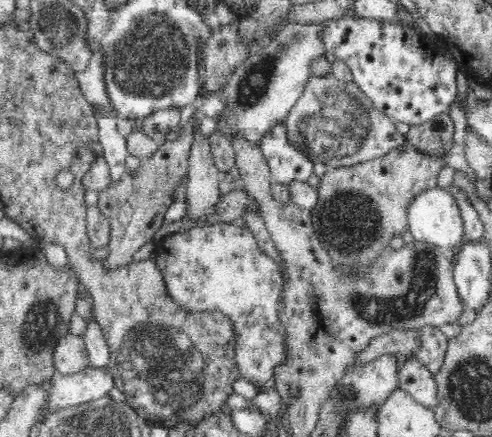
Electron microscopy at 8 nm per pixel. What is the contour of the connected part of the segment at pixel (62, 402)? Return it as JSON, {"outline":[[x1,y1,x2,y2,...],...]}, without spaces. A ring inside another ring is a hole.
{"outline":[[89,364,85,370,68,375,61,375,56,370,51,382,47,414,105,395,112,396,116,402,127,402,127,396,116,386,115,374,109,367,100,369]]}

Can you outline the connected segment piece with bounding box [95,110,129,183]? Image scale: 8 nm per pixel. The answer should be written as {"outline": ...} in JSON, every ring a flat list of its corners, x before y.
{"outline":[[116,110,107,115,95,114,99,128,99,142,103,157,107,160,112,175,112,182,122,180,124,175,124,160,129,154,127,143,116,127,118,112]]}

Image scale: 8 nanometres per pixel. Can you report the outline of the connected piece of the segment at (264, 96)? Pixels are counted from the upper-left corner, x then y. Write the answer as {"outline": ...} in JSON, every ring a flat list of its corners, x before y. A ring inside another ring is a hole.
{"outline":[[325,22,282,25,277,34,255,49,250,58,236,64,234,74,230,74,225,85,227,105,218,116,216,130,229,140,236,132,241,132,244,139,258,146,270,126,287,119,291,108,303,95,308,80,314,76,311,64,327,52,323,40,323,32,327,29]]}

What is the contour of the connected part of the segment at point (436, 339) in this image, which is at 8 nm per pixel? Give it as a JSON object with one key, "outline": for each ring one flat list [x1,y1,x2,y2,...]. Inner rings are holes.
{"outline":[[428,325,420,327,419,330,422,333,422,348,415,355,399,355,399,371,405,360,418,358,420,363,424,364,424,367,428,367,430,373,435,376,445,360,449,339,440,331,439,326]]}

